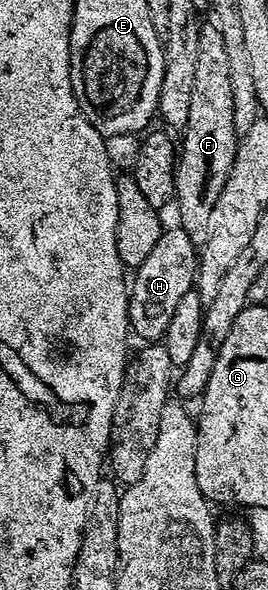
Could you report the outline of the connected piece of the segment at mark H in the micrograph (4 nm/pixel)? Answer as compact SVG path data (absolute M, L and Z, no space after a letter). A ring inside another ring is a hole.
M174 224L172 228L163 229L160 240L152 248L152 253L144 259L144 264L136 267L132 281L128 286L130 296L130 329L139 334L146 344L154 344L165 339L168 324L184 292L195 289L198 273L199 247L184 232L182 227Z

